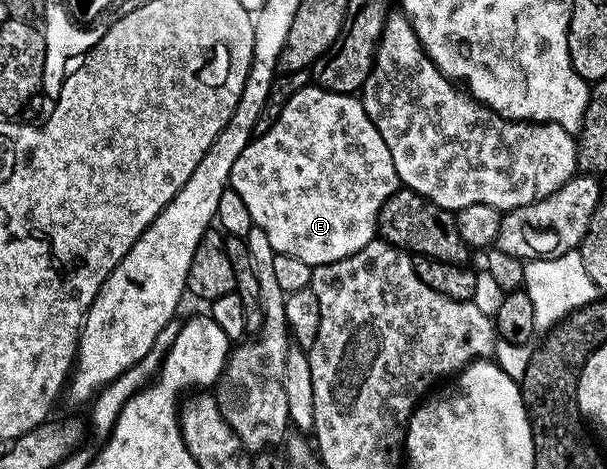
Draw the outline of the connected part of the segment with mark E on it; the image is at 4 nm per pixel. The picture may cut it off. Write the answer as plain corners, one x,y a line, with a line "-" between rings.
311,84
300,92
296,92
296,96
292,96
292,100
288,100
288,104
284,104
276,124
272,124
272,128
268,128
268,132
251,138
250,143
244,148
244,152
240,152
240,156
236,156
236,164
232,164
229,187
235,190
241,200
244,200
253,225
259,226
264,232
264,236
268,236
268,244
272,244
275,254
296,256
296,260
304,260
304,264
313,268
332,264
336,260
344,260
356,252
360,252
360,248
375,241
380,208
384,208
384,204
398,191
400,183
396,176
396,164
392,164
392,152
388,152
388,144
384,144
384,136
380,136
380,132
376,128
376,124
372,124
368,112
364,112
361,97
328,92

